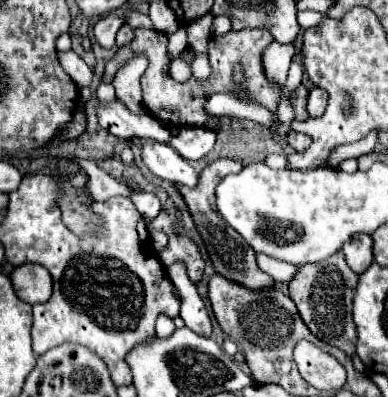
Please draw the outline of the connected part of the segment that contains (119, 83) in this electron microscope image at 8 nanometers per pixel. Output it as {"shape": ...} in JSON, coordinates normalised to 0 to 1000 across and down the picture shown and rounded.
{"shape":[[[369,139],[343,144],[317,174],[307,174],[291,209],[307,249],[317,249],[343,285],[379,285],[374,270],[363,264],[363,219],[358,219],[358,194],[369,189],[374,174],[379,174],[379,144]]]}

